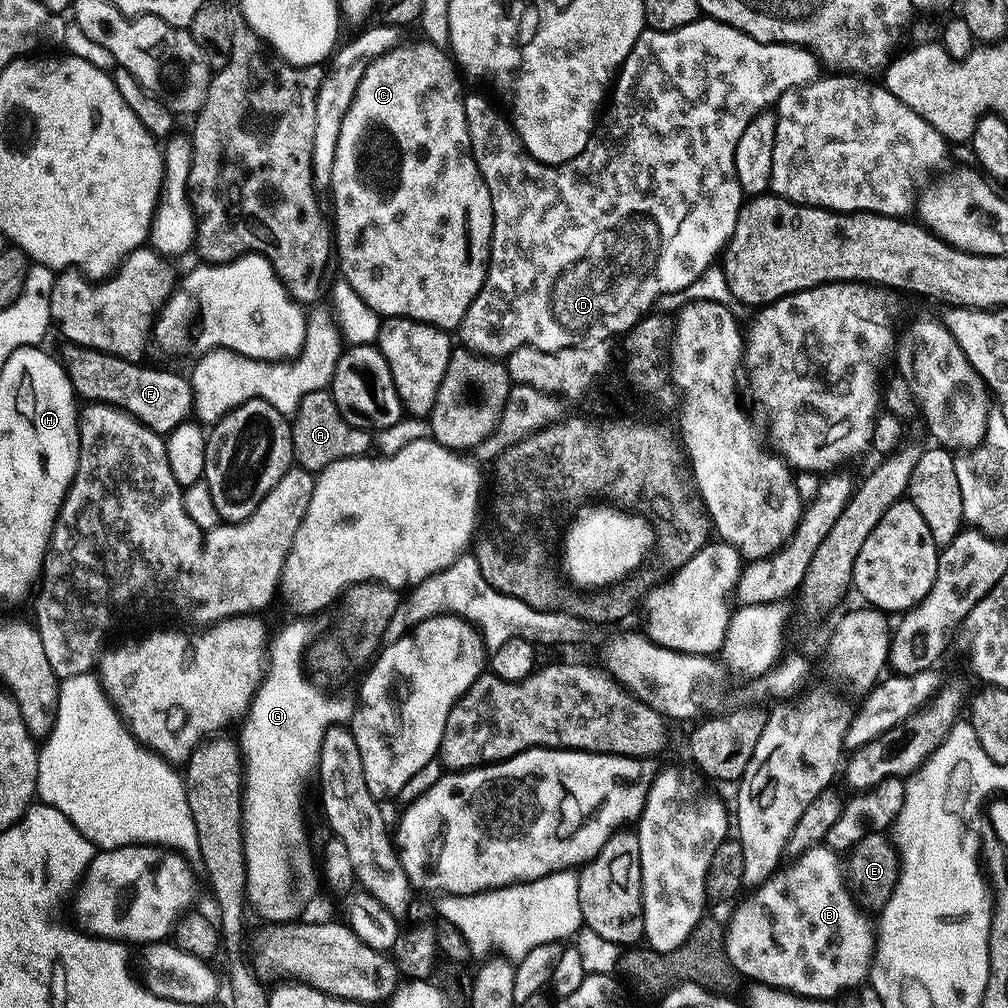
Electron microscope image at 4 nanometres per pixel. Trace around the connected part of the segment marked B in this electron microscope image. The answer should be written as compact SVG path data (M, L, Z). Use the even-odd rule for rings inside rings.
M817 846L795 857L788 869L777 871L755 889L726 920L724 949L745 981L783 989L807 1000L835 1001L835 996L869 979L876 933L869 913L857 904L848 886L842 860L827 846Z

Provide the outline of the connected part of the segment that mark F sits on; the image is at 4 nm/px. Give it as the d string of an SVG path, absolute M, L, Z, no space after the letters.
M65 343L63 347L62 363L72 379L72 390L81 401L121 408L151 432L161 434L174 431L193 415L192 382L187 375L147 368L144 362L123 360L107 352L81 348L79 344Z

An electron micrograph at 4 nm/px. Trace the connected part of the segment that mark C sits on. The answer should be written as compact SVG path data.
M427 42L420 44L403 43L398 48L378 57L370 66L366 66L366 74L362 74L362 82L358 82L358 90L354 94L354 102L350 102L350 110L346 110L346 118L342 118L342 130L338 130L338 150L334 150L334 166L332 167L332 204L336 207L336 226L334 222L334 256L340 259L339 275L380 317L405 316L423 324L445 330L459 329L462 318L474 302L478 290L482 290L484 279L488 273L488 255L492 245L492 227L494 214L490 202L490 190L482 178L472 157L470 134L466 126L466 110L464 109L465 93L460 92L460 80L456 77L457 65L447 51Z

